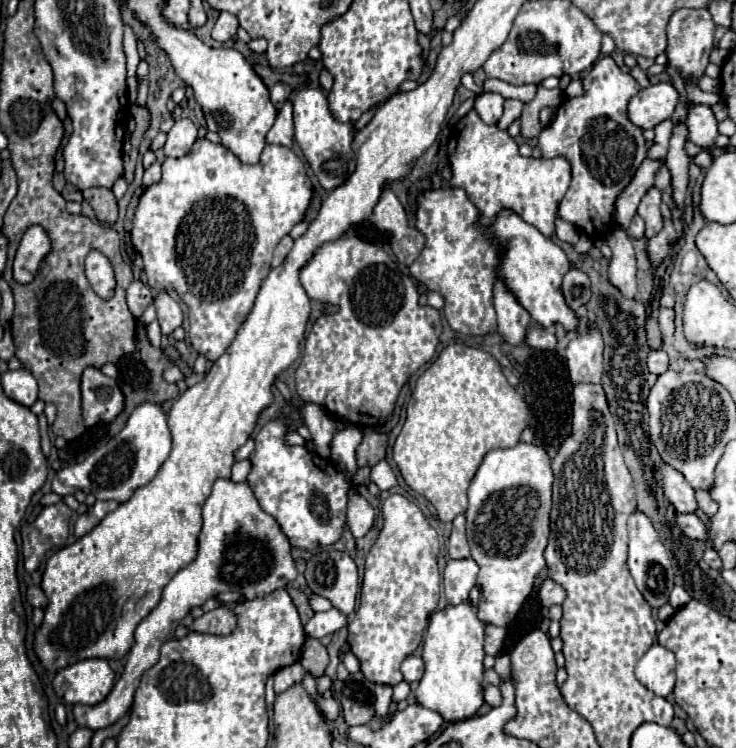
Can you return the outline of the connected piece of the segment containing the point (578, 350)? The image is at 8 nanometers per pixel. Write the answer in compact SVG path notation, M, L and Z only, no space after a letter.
M596 328L590 334L578 334L566 348L566 362L572 384L600 384L602 376L602 336Z

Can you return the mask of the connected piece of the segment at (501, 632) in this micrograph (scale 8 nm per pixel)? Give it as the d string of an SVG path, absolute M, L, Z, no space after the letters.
M488 624L488 626L486 626L486 644L484 644L486 654L492 654L492 656L500 654L504 648L507 635L508 630L506 628L498 628L498 626Z

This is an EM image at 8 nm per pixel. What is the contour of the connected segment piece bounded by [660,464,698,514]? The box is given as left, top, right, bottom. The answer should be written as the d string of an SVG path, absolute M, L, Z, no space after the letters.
M662 464L660 468L662 472L662 486L664 486L664 494L666 498L674 504L674 508L678 512L684 512L684 514L692 514L698 510L698 502L696 502L696 496L694 496L694 490L692 486L686 482L686 478L670 468L668 464Z

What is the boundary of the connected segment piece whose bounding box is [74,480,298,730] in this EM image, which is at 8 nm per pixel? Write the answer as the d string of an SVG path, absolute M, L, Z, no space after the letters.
M216 480L214 486L212 486L212 494L210 498L204 502L204 508L202 508L202 532L198 536L198 554L196 558L186 566L182 568L164 588L162 592L162 598L158 602L158 606L138 624L136 628L136 644L134 648L130 650L128 654L128 662L126 662L126 670L122 674L122 678L114 684L112 692L106 696L104 702L96 704L96 706L74 706L74 720L78 724L78 728L90 728L90 730L100 730L100 728L106 728L110 724L114 724L116 720L120 720L126 710L130 708L132 704L132 696L134 696L134 690L138 688L138 682L140 682L140 676L158 662L158 656L160 656L160 646L170 640L174 636L174 630L178 628L178 624L184 620L184 616L190 612L190 608L194 606L202 606L208 598L220 594L220 592L242 592L246 598L260 598L260 596L266 596L270 592L274 592L276 588L284 588L288 586L290 582L296 580L296 566L294 566L294 560L292 560L292 554L290 554L290 544L288 544L288 538L282 534L278 522L266 514L258 500L254 498L252 490L248 484L236 484L232 480Z

